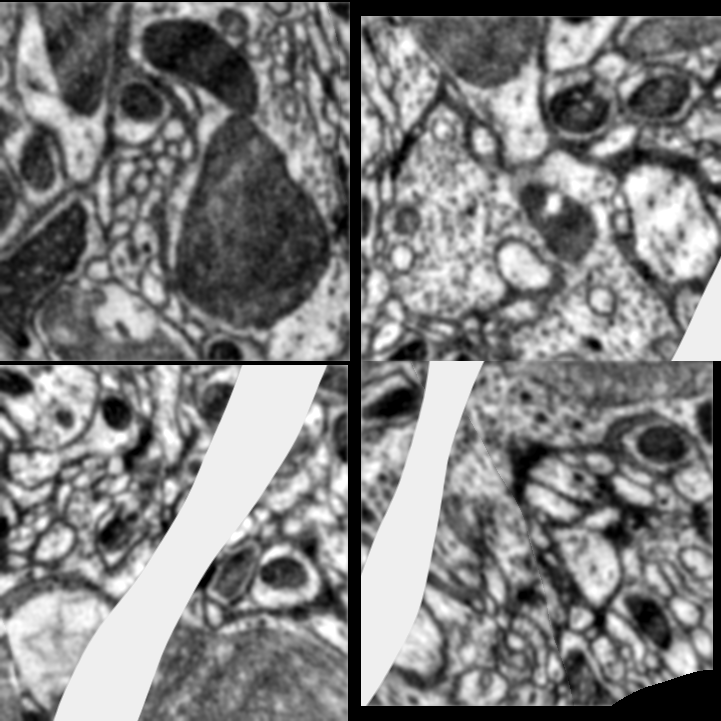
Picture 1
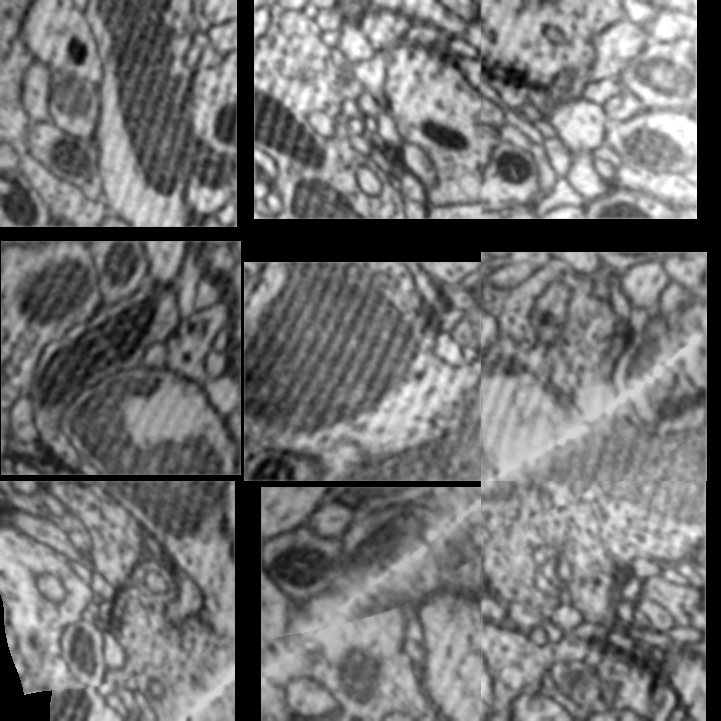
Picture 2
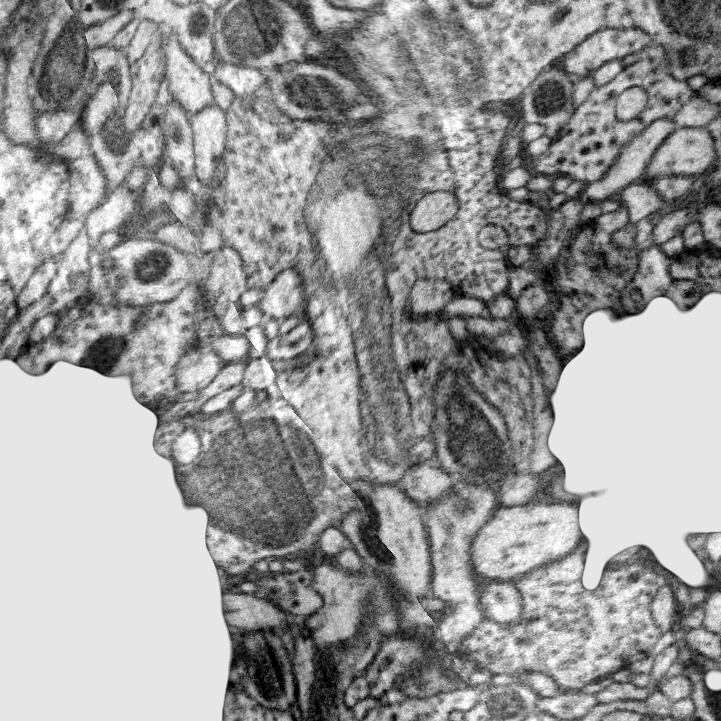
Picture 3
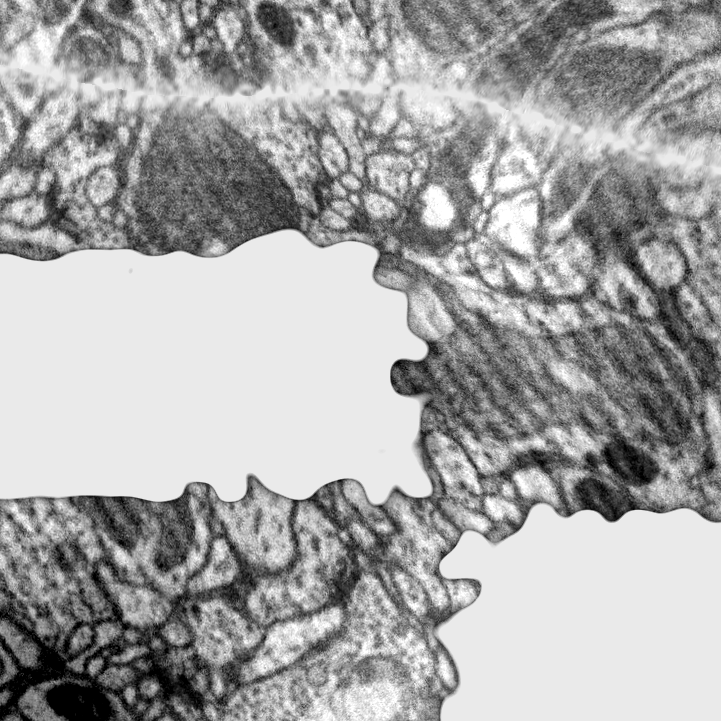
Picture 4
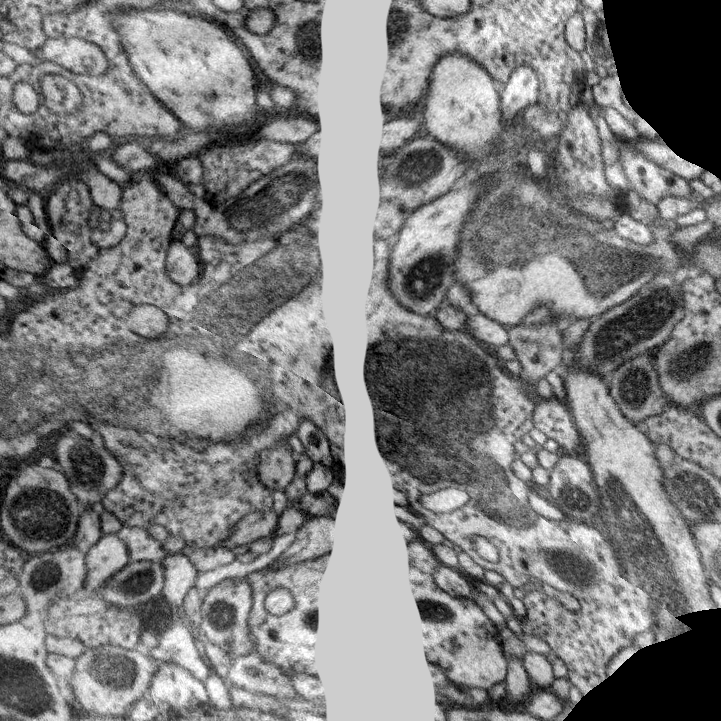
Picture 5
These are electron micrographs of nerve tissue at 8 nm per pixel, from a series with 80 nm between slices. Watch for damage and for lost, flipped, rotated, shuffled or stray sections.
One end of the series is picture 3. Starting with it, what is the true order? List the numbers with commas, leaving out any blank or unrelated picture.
3, 5, 2, 1, 4

